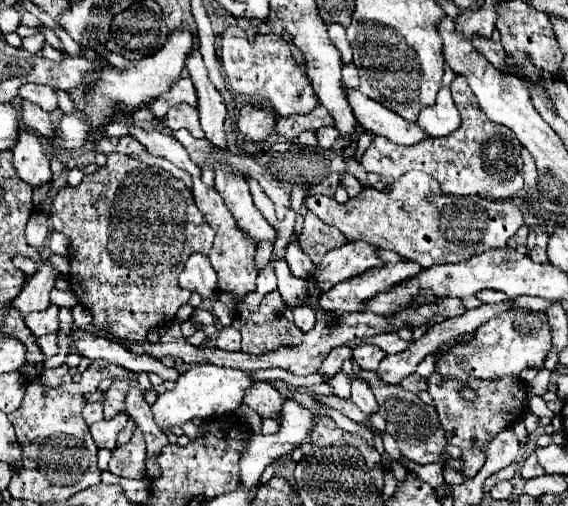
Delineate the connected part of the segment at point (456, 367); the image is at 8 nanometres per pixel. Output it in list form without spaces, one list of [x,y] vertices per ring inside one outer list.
[[[528,309],[506,311],[500,317],[490,319],[488,323],[480,325],[470,341],[462,341],[462,343],[450,347],[448,351],[436,355],[436,371],[442,375],[444,381],[456,379],[460,383],[466,383],[470,377],[474,377],[474,379],[500,379],[506,375],[518,377],[520,371],[524,371],[524,369],[540,369],[546,355],[550,353],[550,349],[552,349],[552,335],[548,329],[546,313],[536,313],[536,311],[528,311]]]

